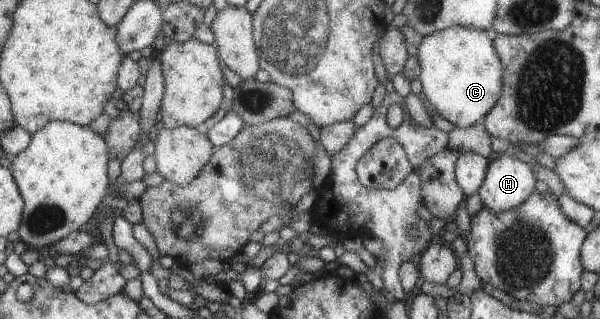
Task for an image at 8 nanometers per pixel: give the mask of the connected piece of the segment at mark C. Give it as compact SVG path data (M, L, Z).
M455 25L436 33L425 35L416 54L423 96L437 110L439 116L465 128L481 122L500 98L505 82L501 58L494 49L493 31Z

